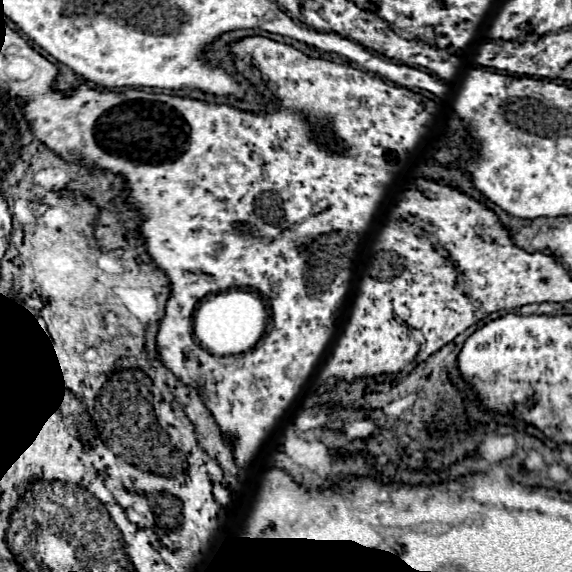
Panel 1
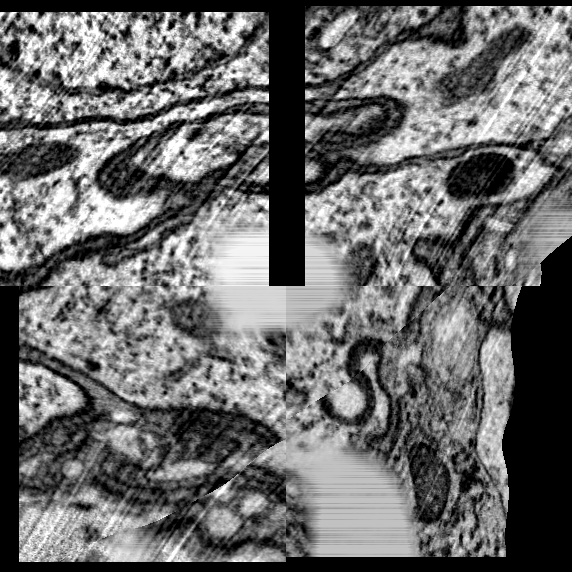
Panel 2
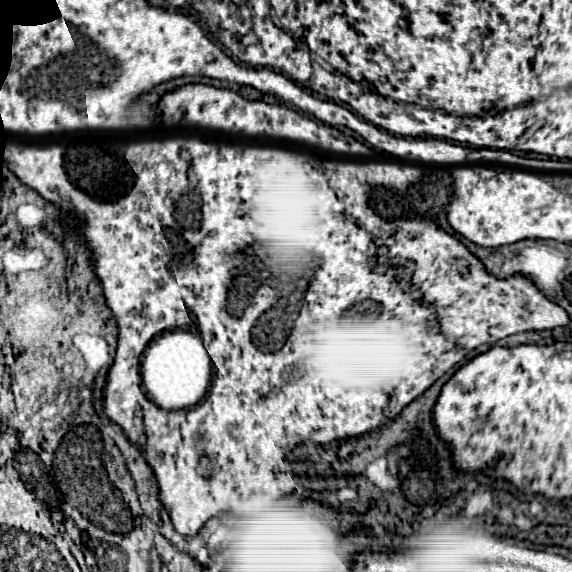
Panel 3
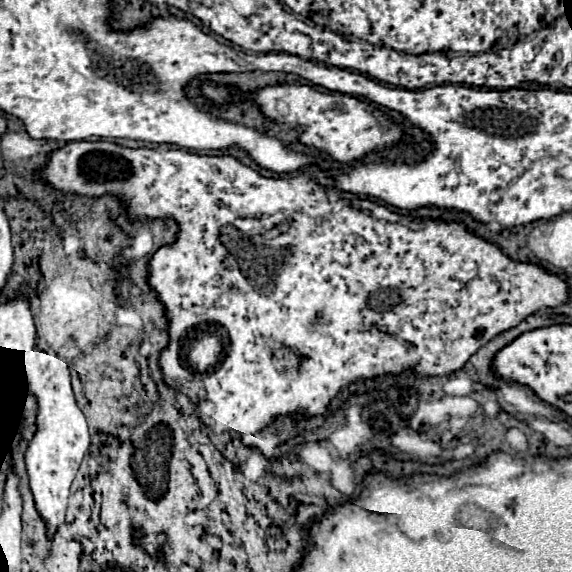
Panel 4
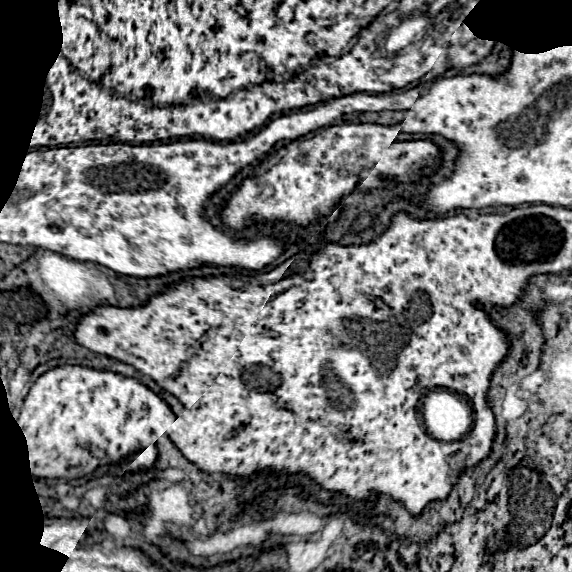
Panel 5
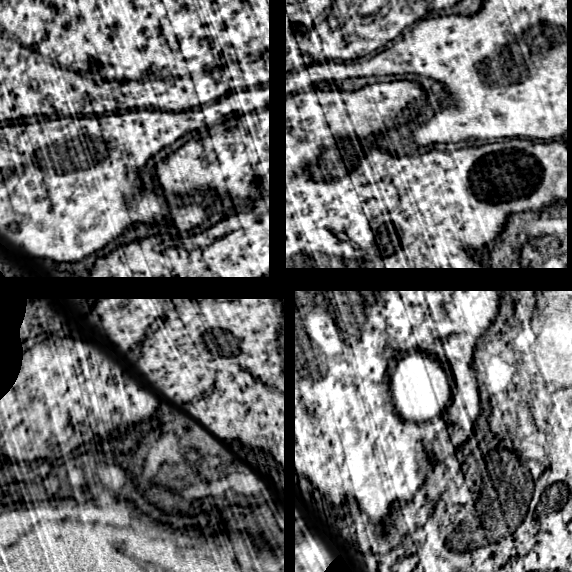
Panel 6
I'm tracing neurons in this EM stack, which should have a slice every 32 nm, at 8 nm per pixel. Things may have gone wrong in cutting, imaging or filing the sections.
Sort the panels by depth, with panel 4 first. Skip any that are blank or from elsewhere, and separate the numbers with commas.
4, 2, 5, 6, 1, 3

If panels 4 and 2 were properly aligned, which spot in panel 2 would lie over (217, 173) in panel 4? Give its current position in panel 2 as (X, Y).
(366, 193)

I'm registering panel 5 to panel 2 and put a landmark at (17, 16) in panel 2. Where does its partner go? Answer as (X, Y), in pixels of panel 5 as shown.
(114, 38)

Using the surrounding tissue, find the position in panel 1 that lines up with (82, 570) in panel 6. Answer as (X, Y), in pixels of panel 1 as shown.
(514, 553)

